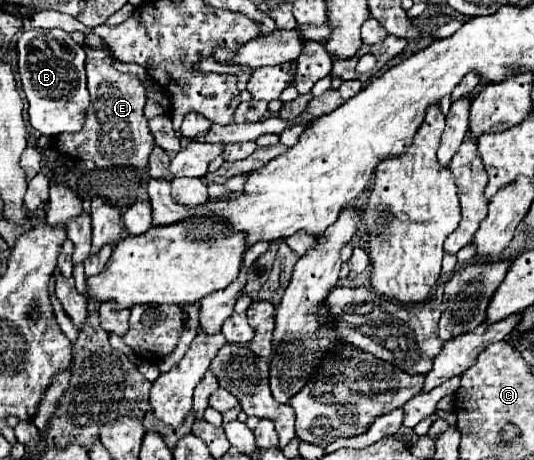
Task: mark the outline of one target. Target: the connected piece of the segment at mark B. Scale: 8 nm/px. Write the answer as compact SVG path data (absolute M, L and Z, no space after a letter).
M31 29L17 39L21 87L29 101L29 123L43 135L79 131L89 107L85 81L85 51L63 29Z

